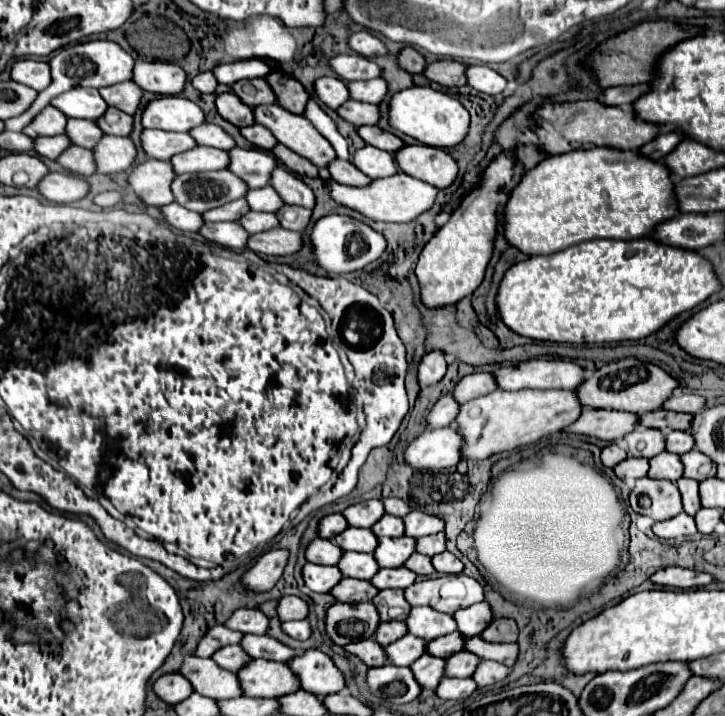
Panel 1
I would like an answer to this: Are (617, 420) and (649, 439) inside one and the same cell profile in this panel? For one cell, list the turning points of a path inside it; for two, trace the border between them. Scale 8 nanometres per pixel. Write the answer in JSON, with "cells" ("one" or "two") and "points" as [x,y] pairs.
{"cells":"two","points":[[622,442],[622,440],[628,434],[630,434],[632,430],[635,430],[636,426],[639,425]]}

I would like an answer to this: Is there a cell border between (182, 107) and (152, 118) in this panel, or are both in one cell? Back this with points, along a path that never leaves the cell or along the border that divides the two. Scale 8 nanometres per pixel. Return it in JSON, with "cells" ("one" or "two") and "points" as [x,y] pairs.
{"cells":"one","points":[[165,112]]}

